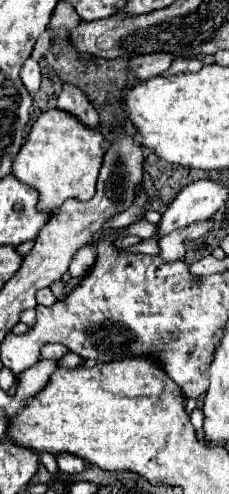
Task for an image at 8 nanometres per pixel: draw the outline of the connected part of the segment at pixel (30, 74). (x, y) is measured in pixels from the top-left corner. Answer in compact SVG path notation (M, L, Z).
M28 58L24 62L24 66L22 66L22 82L24 82L24 86L28 88L30 94L34 94L38 90L38 86L40 86L40 66L38 66L36 60Z

